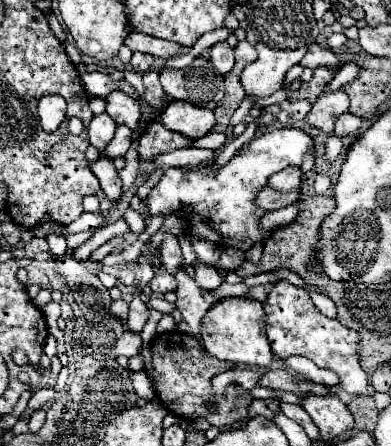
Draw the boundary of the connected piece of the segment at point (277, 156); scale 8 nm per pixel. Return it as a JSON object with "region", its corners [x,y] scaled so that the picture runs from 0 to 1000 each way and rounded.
{"region":[[[726,285],[645,312],[639,325],[619,330],[568,374],[532,365],[496,383],[481,383],[476,374],[425,379],[409,410],[373,446],[384,482],[430,482],[465,469],[491,469],[491,487],[476,500],[476,518],[491,536],[522,536],[563,554],[604,554],[634,563],[645,549],[675,545],[696,527],[696,518],[665,513],[665,491],[685,473],[650,455],[660,428],[680,419],[685,397],[706,383],[721,383],[739,370],[770,372],[772,348],[798,332],[808,339],[793,303],[767,289]]]}

